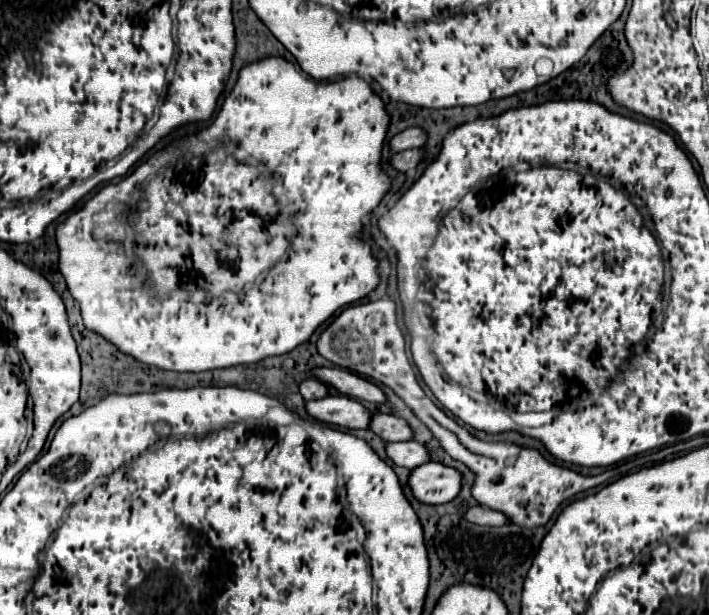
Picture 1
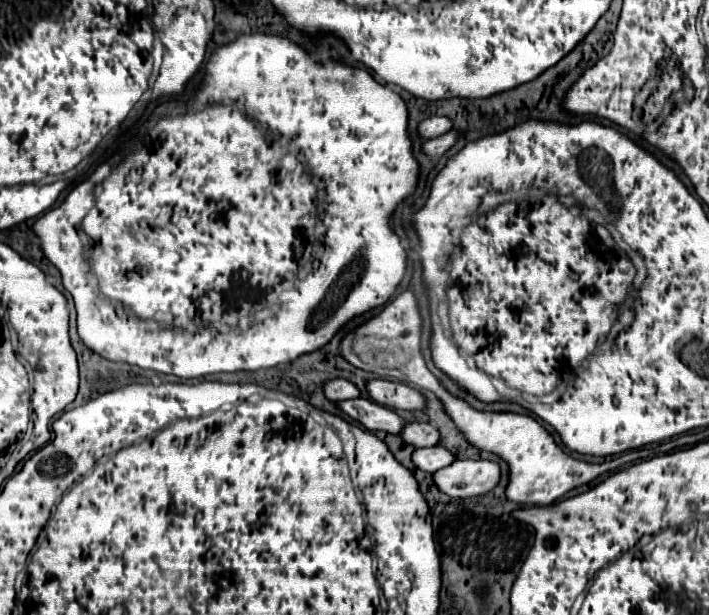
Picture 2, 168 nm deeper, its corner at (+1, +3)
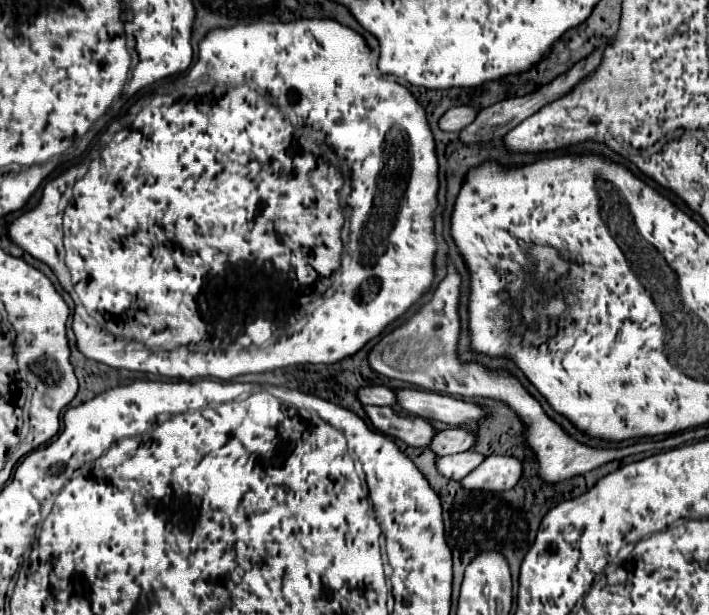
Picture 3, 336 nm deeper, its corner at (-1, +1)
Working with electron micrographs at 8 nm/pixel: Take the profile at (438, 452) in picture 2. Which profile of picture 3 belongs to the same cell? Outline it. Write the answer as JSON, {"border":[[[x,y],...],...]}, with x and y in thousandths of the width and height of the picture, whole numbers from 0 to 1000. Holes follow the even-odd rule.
{"border":[[[656,733],[656,737],[645,737],[645,740],[619,743],[616,759],[619,759],[622,772],[650,782],[656,772],[661,772],[661,766],[667,766],[670,759],[676,759],[676,753],[681,753],[681,743],[684,740],[678,740],[678,737]]]}

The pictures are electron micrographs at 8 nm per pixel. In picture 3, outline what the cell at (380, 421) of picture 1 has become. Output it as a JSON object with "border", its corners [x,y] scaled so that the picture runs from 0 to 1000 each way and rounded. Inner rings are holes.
{"border":[[[636,694],[636,698],[619,701],[605,724],[605,730],[614,733],[619,743],[664,733],[667,727],[670,727],[670,704],[661,704],[653,694]]]}

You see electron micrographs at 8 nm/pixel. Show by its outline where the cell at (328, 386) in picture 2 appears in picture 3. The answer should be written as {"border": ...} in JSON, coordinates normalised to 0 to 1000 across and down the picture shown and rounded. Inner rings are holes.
{"border":[[[540,626],[506,633],[506,652],[512,659],[540,659],[540,662],[560,659],[557,655],[557,636],[549,629],[540,629]]]}

